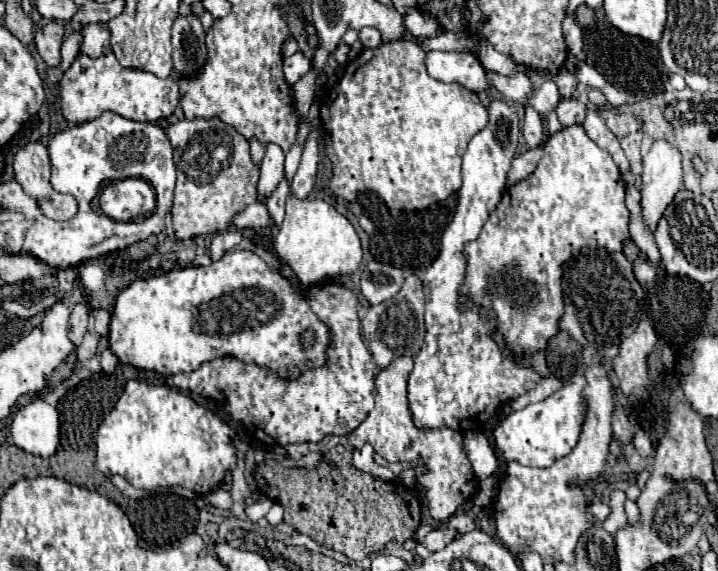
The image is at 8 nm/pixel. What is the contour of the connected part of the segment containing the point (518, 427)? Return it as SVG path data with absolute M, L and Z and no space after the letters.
M575 375L565 383L563 389L553 393L541 403L527 405L521 411L509 413L493 429L493 439L497 451L505 461L517 461L527 467L549 467L557 459L565 457L577 443L581 433L581 423L585 417L585 407L581 399L581 389L585 387L585 377Z

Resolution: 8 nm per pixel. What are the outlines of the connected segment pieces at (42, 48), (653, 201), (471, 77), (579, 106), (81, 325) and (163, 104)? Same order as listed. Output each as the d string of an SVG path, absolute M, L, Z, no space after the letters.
M49 21L45 27L41 27L37 31L35 45L37 45L41 59L47 65L59 65L61 63L59 47L61 47L61 41L63 41L63 33L65 33L65 27L59 21Z
M655 141L651 151L643 157L643 173L641 173L641 213L643 223L649 233L657 229L659 219L663 217L663 211L673 201L677 191L683 187L683 171L681 171L681 155L677 149L673 149L667 141Z
M429 51L425 65L429 75L443 83L459 83L473 93L491 89L491 81L473 53Z
M571 99L571 101L561 101L555 111L557 111L561 125L567 127L567 125L573 125L573 123L583 123L587 107L579 99Z
M79 303L73 307L71 311L71 319L69 319L69 341L79 347L85 335L85 327L87 327L87 317L89 317L89 309L85 303Z
M111 51L101 57L89 57L79 53L71 67L61 77L61 113L73 123L85 123L101 117L105 111L113 111L131 121L159 121L169 117L179 103L179 87L175 79L159 79L153 73L141 69L123 67Z

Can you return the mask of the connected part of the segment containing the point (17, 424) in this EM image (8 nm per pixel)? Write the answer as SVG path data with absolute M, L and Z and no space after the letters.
M41 399L21 407L11 423L11 439L23 451L51 457L59 445L59 413Z

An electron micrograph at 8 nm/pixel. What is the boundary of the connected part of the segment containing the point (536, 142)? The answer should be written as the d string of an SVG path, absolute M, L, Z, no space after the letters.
M525 109L525 119L523 119L523 139L529 149L535 149L543 143L543 121L538 113L533 109Z

